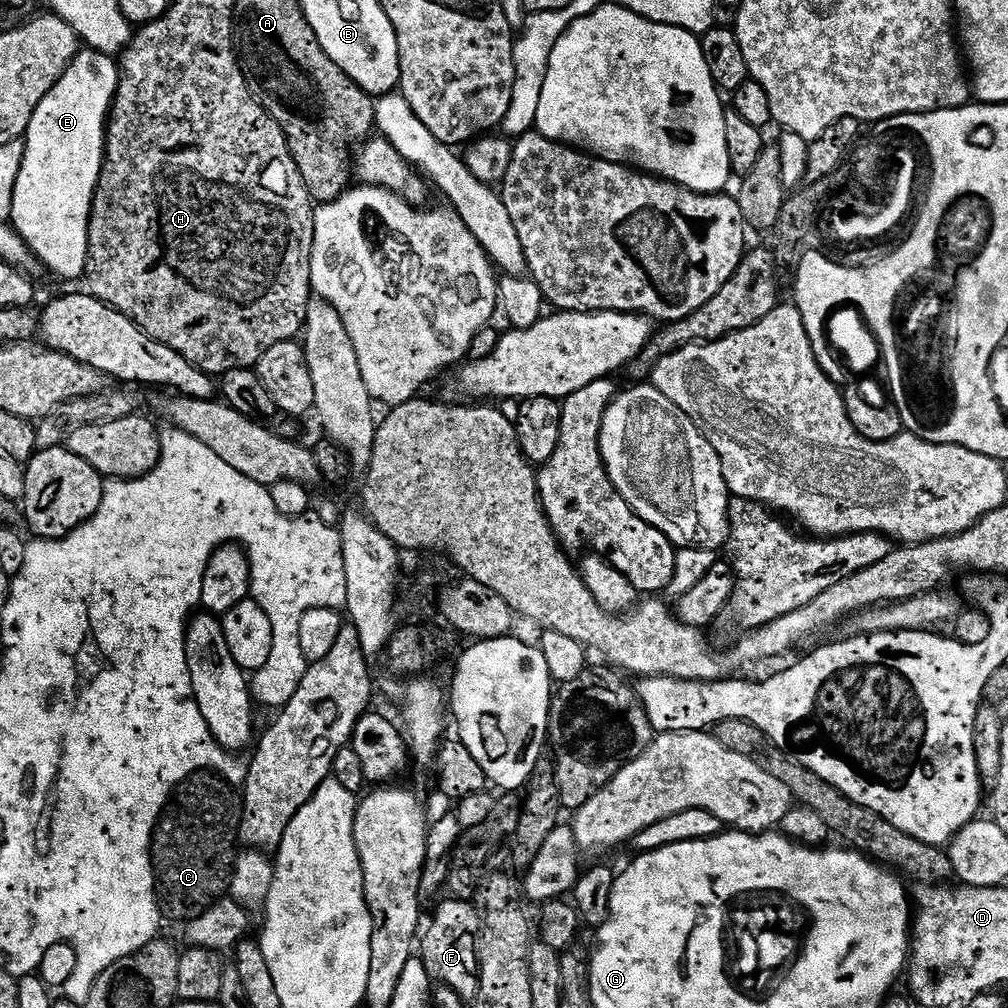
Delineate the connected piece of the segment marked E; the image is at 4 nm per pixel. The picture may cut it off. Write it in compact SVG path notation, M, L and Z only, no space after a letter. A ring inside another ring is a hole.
M89 47L77 51L72 65L64 71L62 78L58 78L50 94L38 102L38 110L34 110L34 118L30 118L30 126L22 137L24 161L14 183L10 223L37 261L64 280L76 280L79 276L81 279L88 270L88 223L92 213L92 199L104 165L108 117L119 81L120 69L113 57L105 52L95 52Z

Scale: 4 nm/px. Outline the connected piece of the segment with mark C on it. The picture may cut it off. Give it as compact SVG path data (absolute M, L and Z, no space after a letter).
M211 771L193 772L174 790L174 795L152 834L152 872L156 875L156 895L160 911L172 920L187 922L202 918L219 900L229 895L232 868L240 844L242 796L223 776Z

